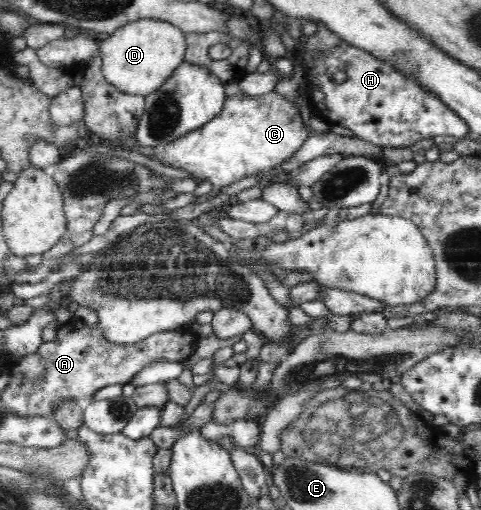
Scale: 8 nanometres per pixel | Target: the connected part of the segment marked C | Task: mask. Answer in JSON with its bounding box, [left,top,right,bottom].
[134,90,309,190]

